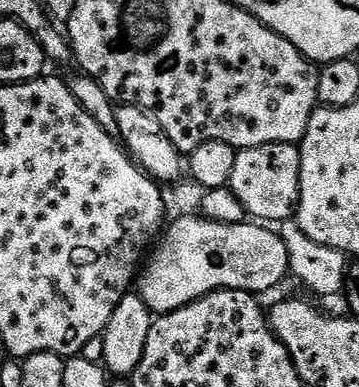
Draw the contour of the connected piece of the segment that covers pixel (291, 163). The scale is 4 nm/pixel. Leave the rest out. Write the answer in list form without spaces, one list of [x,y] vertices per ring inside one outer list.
[[[275,142],[237,153],[228,186],[253,219],[264,224],[284,222],[297,213],[300,204],[300,147],[290,142]]]

